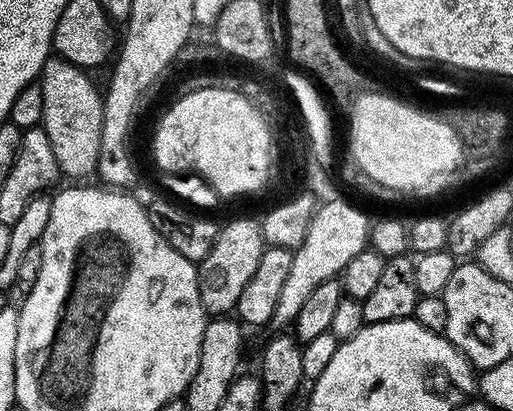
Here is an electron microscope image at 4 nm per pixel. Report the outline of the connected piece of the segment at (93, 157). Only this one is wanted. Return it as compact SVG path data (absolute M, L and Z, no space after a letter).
M49 58L38 77L42 90L42 127L46 138L50 138L50 150L54 150L61 173L72 182L83 181L80 180L83 176L96 172L102 146L104 98L88 76L91 75L85 69L70 62Z

